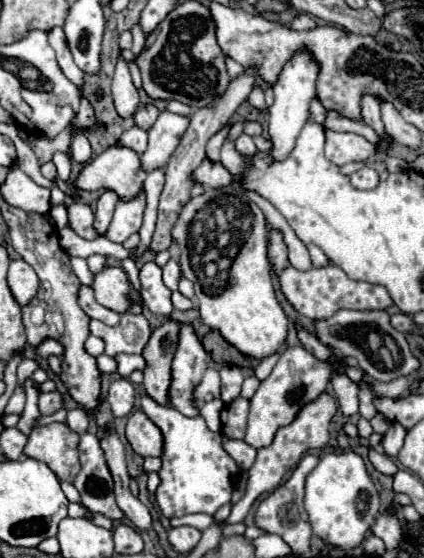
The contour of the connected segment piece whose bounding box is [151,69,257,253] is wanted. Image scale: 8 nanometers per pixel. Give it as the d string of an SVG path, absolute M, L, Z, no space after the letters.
M247 69L243 75L239 75L237 79L231 81L231 85L229 85L229 89L227 89L227 93L225 93L223 97L213 99L211 105L201 107L201 109L197 109L197 111L191 115L189 127L187 127L185 135L181 137L181 143L179 143L179 147L175 149L175 153L171 155L171 161L169 161L169 165L167 165L167 169L165 169L165 187L163 187L161 201L159 201L157 229L155 229L153 241L151 241L151 249L153 249L155 253L157 253L157 251L163 251L163 249L169 249L169 245L173 243L173 239L171 239L171 229L173 229L173 225L175 225L175 221L177 221L177 217L179 217L179 211L183 209L183 205L191 199L191 197L189 197L189 191L191 191L191 187L195 185L195 181L191 179L191 175L193 175L193 171L195 171L195 169L203 163L203 159L205 159L205 145L207 145L207 141L209 141L215 133L219 133L219 129L223 129L223 127L229 123L229 119L231 119L231 115L235 113L235 109L247 99L247 95L249 95L251 89L253 89L255 77L257 77L255 69Z

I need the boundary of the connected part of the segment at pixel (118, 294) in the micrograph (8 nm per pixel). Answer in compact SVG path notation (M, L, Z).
M107 267L101 273L97 273L93 281L93 291L97 301L103 307L113 309L115 313L125 313L131 307L131 285L127 273L119 267Z

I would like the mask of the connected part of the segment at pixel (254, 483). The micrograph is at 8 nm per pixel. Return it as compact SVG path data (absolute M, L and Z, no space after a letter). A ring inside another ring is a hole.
M321 393L315 401L303 405L303 409L299 409L299 417L295 417L295 421L291 421L291 425L283 425L279 427L279 431L275 433L275 439L269 447L257 449L257 461L255 465L249 469L249 479L247 479L247 491L245 497L233 505L231 515L225 519L223 525L233 525L233 523L241 523L247 515L247 511L251 509L253 501L257 497L261 497L263 493L269 493L273 489L279 487L283 475L287 473L287 469L295 467L299 463L299 459L303 457L303 453L307 453L309 449L323 449L329 443L329 427L331 427L331 419L337 411L337 399L329 393Z

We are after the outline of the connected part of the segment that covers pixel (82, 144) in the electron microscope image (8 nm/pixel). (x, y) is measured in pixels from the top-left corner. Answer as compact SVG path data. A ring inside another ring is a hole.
M81 131L75 133L73 143L71 143L71 155L73 155L73 159L79 161L79 163L85 163L85 161L91 159L91 145L89 145L89 141L85 139L85 133L81 133Z

